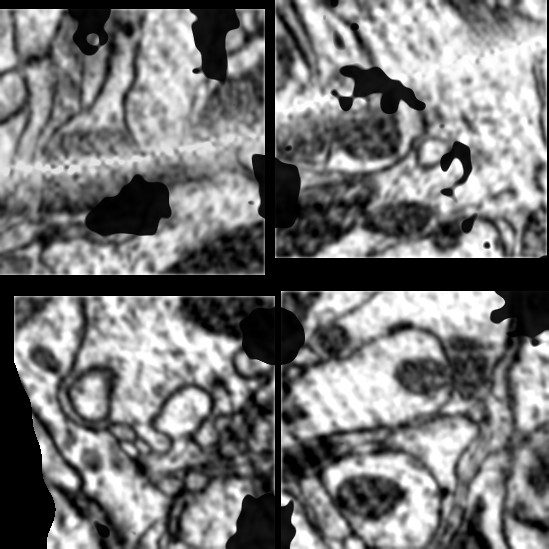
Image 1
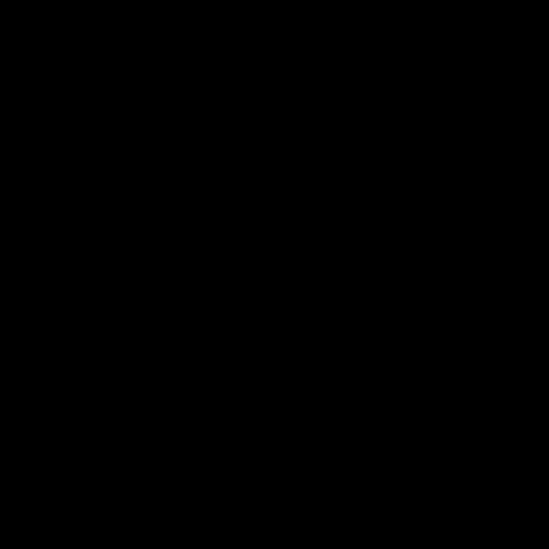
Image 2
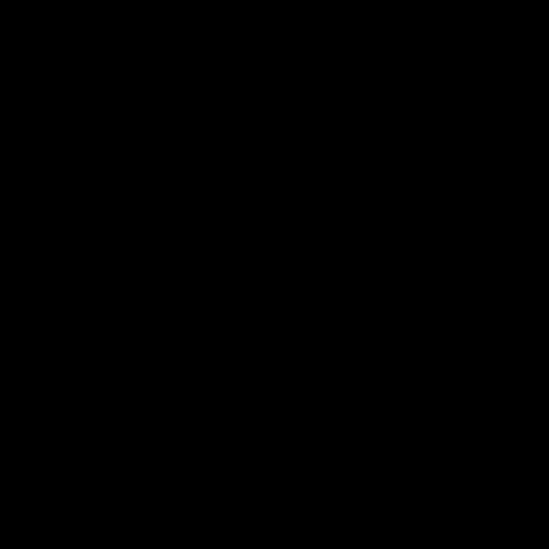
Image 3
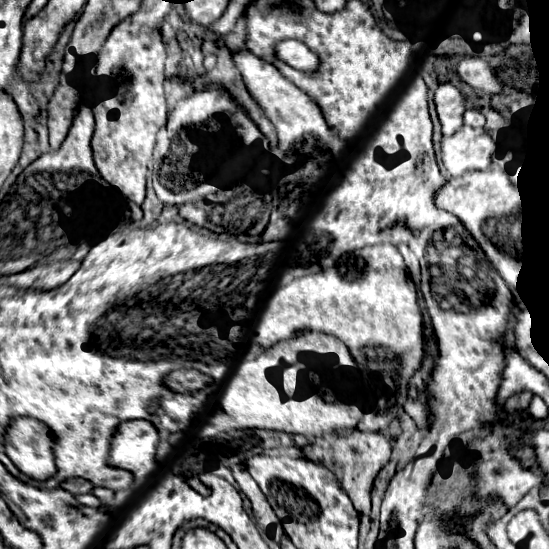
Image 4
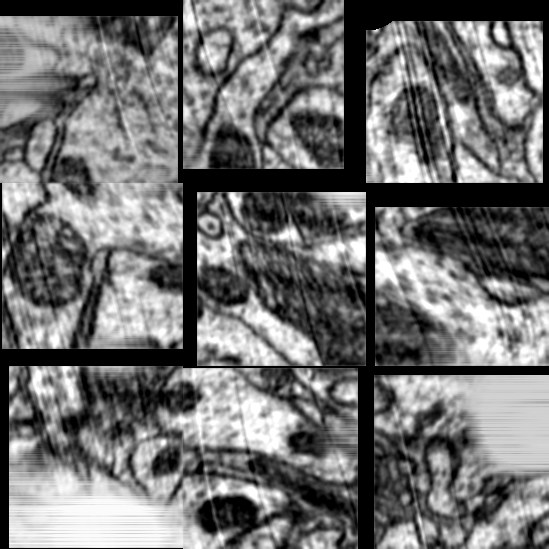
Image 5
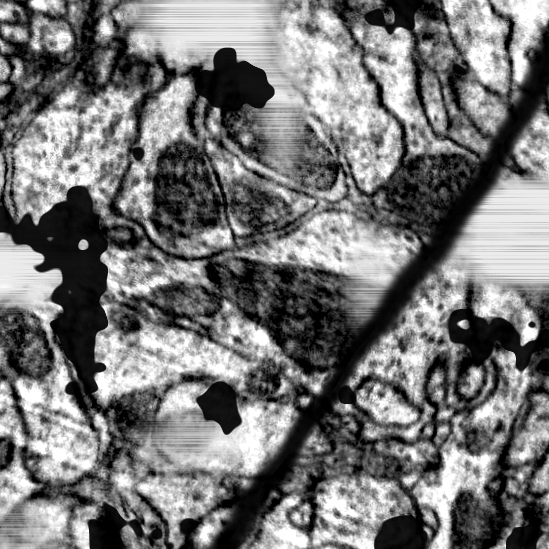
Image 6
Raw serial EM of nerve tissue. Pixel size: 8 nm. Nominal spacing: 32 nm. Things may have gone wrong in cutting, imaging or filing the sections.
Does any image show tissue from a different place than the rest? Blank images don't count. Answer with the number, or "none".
none

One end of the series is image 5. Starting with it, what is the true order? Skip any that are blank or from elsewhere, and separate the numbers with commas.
5, 4, 1, 6

